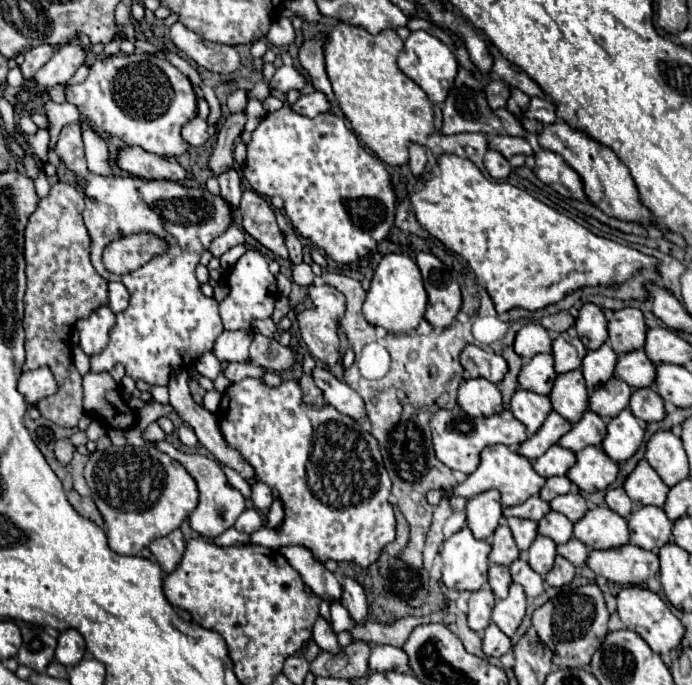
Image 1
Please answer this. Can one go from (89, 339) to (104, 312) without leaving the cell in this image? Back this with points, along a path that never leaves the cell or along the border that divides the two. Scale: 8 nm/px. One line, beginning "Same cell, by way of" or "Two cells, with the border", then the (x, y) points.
Same cell, by way of (103, 329)

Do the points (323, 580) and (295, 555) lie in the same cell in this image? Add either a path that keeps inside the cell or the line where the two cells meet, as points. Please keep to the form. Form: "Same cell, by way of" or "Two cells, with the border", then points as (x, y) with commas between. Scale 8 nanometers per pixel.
Same cell, by way of (309, 573)

